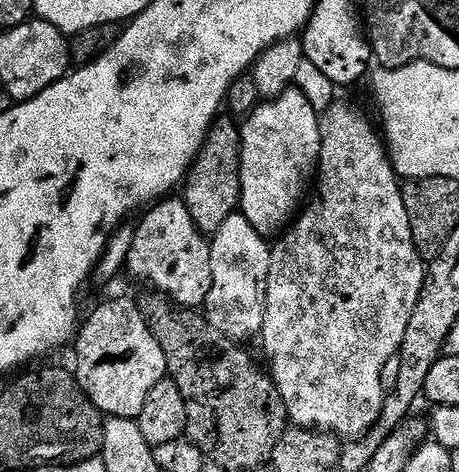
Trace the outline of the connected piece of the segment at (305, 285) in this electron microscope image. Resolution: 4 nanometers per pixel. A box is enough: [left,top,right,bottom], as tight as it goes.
[261,101,425,437]

